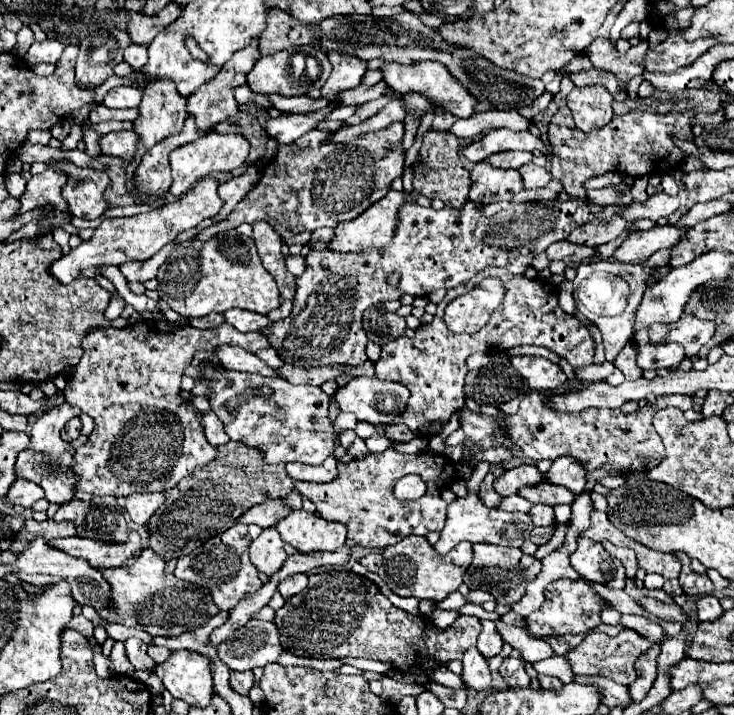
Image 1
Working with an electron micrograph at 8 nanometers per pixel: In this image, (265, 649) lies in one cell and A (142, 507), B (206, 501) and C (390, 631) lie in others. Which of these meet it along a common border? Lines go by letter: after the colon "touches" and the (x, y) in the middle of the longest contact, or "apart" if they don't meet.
A: apart
B: apart
C: touches (278, 635)

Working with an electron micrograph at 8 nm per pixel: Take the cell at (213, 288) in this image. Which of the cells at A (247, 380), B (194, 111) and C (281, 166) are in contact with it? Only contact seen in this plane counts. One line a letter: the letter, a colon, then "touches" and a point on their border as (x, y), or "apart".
A: apart
B: apart
C: touches (213, 237)

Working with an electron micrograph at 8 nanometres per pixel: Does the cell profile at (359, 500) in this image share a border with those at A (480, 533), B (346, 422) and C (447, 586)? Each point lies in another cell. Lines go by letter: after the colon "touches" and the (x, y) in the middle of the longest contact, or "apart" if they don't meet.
A: touches (445, 517)
B: apart
C: touches (402, 540)

